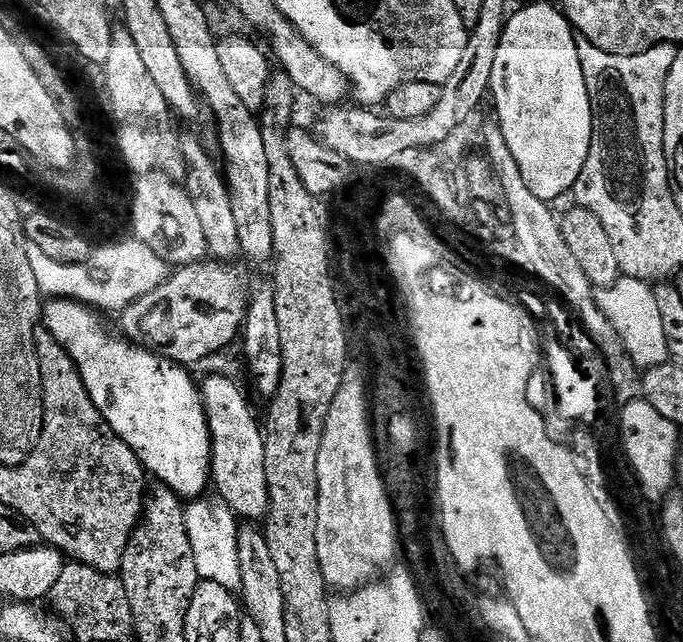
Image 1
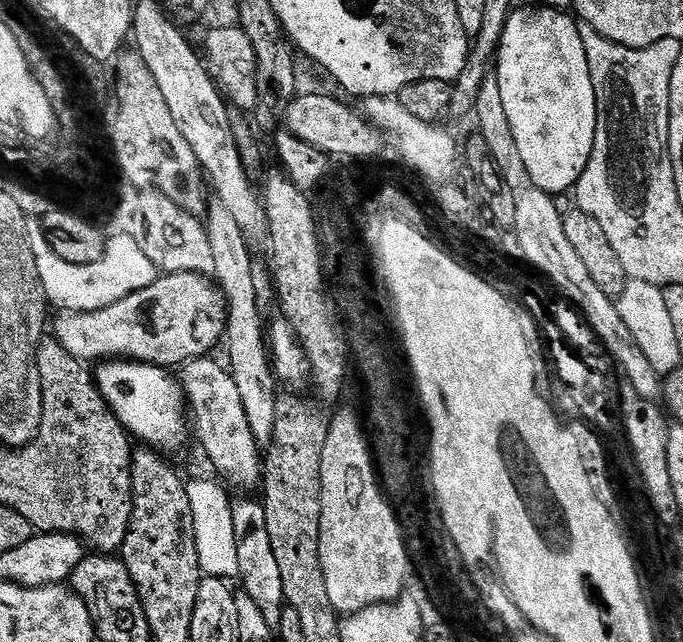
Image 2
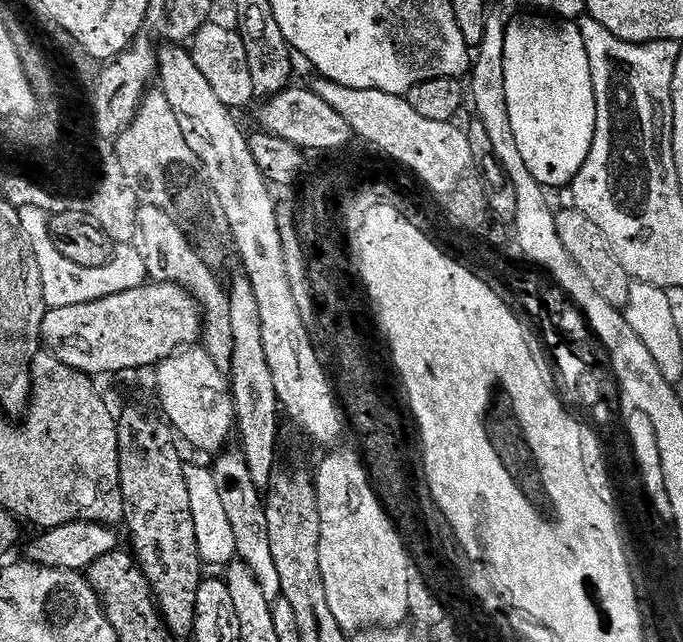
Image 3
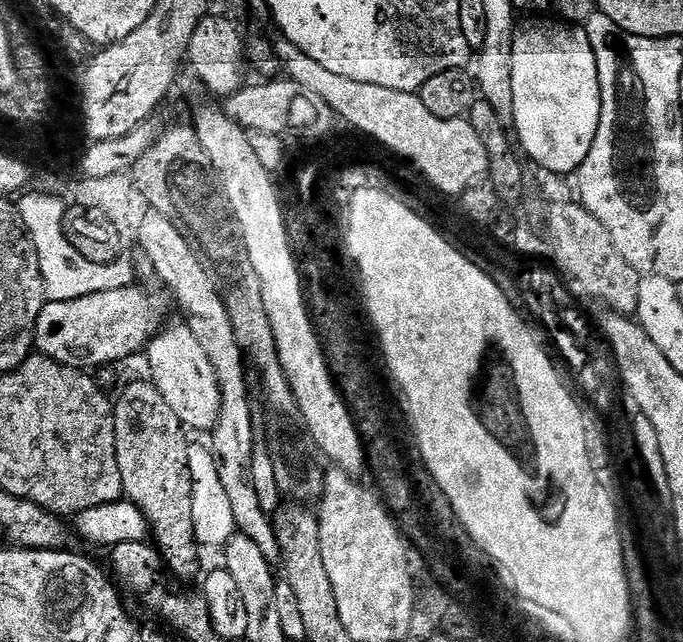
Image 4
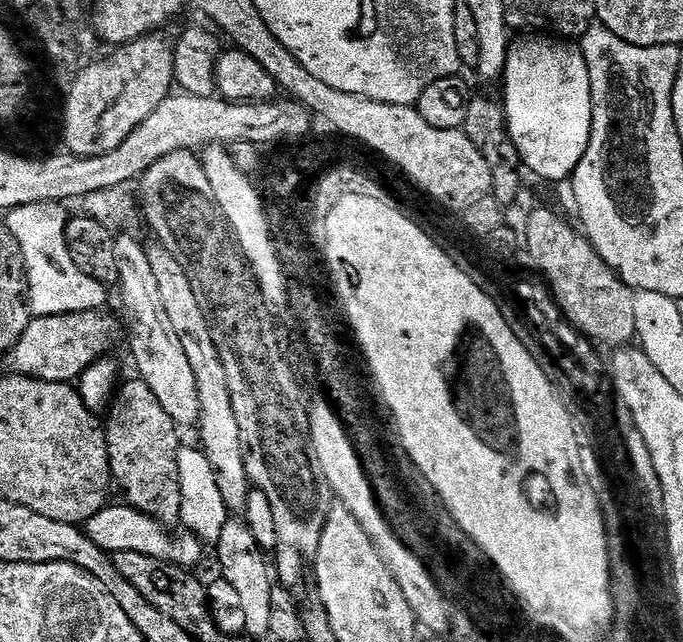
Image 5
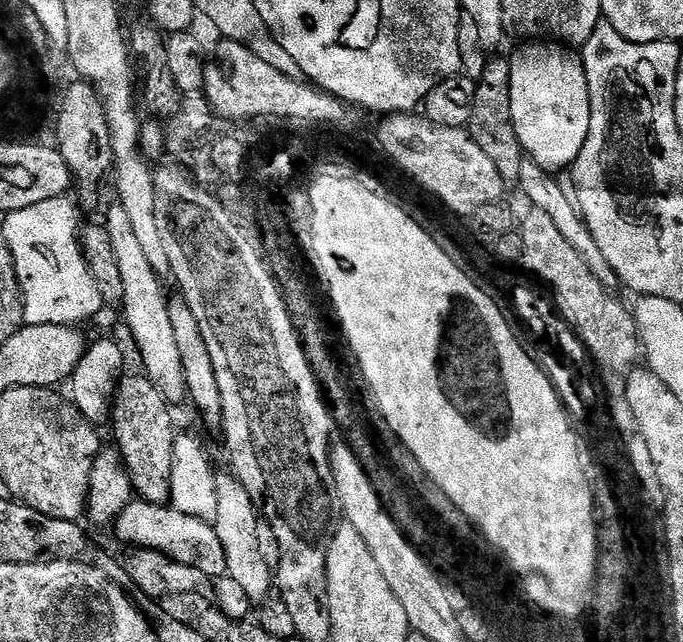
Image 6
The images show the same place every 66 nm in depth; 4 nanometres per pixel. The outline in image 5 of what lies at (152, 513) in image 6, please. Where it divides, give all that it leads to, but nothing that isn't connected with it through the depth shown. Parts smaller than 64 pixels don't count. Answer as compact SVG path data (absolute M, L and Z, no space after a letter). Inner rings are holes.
M113 503L106 506L98 514L94 514L86 522L86 531L94 546L98 546L103 552L115 554L117 552L133 552L134 554L146 554L150 558L165 560L167 564L185 570L192 567L204 556L204 548L200 540L190 533L184 532L181 536L171 536L165 525L159 520L153 520L138 508L133 508L127 503Z

